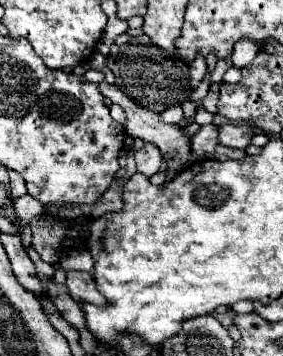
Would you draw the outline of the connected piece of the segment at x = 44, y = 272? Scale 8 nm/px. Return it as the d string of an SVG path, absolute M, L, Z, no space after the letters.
M32 244L26 248L26 252L30 254L30 260L32 260L32 262L34 262L34 266L36 266L36 276L38 276L40 280L48 280L48 278L52 278L54 268L52 268L50 264L46 264L46 262L38 256L38 252L32 248Z

